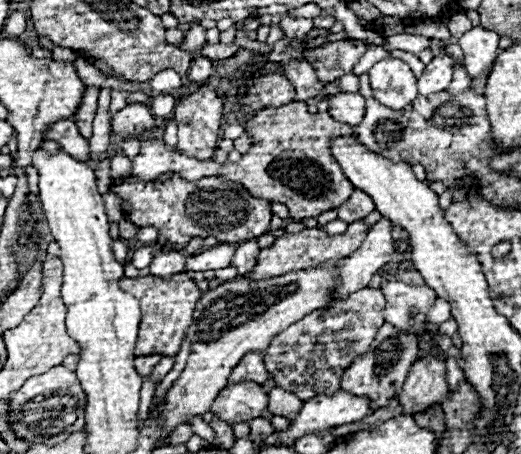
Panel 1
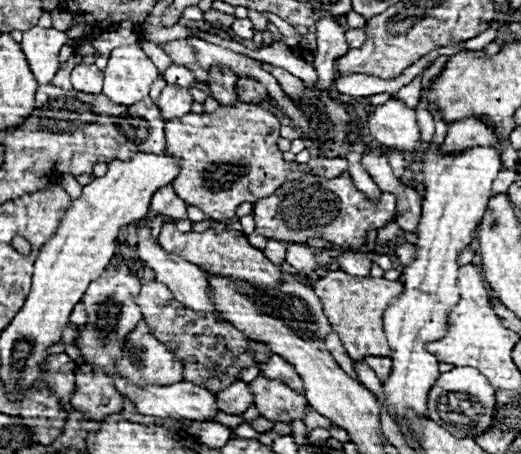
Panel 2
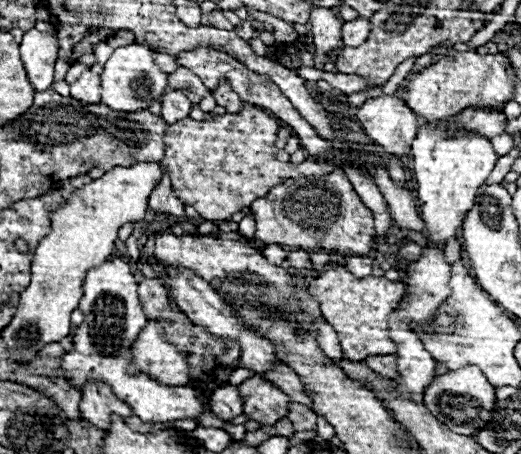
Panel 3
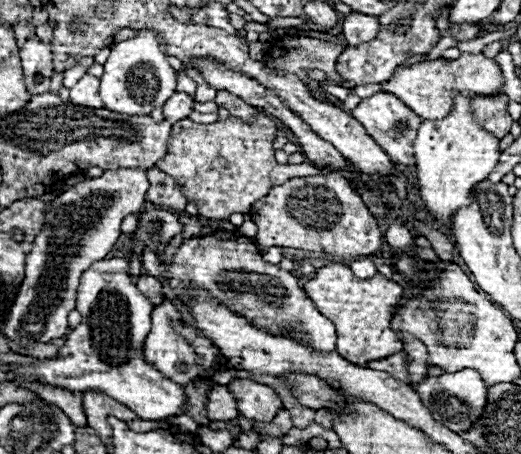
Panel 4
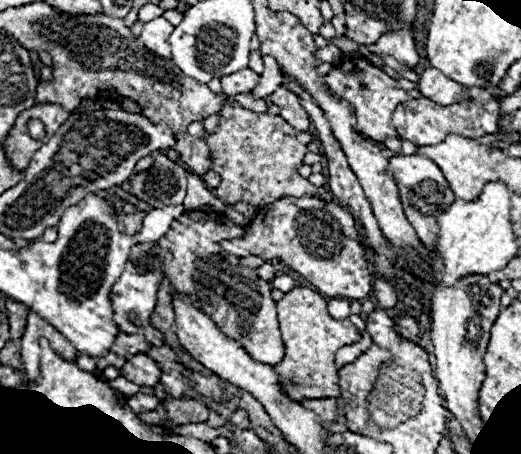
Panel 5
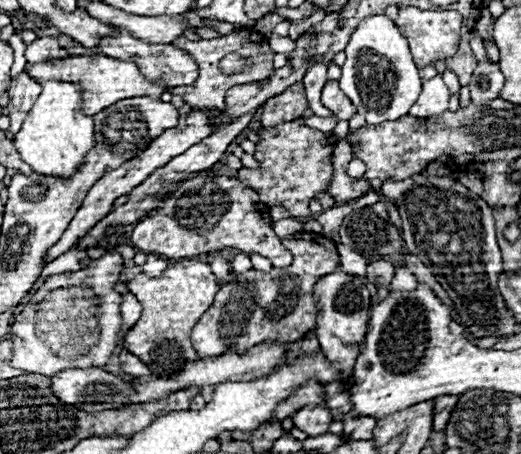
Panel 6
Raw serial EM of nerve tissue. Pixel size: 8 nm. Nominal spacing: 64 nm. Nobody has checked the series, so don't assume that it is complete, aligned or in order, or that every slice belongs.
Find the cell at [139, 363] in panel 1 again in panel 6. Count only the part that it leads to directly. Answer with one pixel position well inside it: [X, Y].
[133, 367]

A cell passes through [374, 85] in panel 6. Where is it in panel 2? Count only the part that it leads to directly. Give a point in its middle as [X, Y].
[128, 78]

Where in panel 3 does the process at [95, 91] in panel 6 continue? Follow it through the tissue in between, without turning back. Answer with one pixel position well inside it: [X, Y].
[444, 89]

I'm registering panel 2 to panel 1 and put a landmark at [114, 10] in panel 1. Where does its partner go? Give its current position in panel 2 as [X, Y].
[412, 10]

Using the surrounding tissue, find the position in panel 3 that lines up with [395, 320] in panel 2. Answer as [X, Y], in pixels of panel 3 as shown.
[395, 319]

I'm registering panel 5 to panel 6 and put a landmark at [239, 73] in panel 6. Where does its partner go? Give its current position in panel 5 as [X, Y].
[352, 98]

